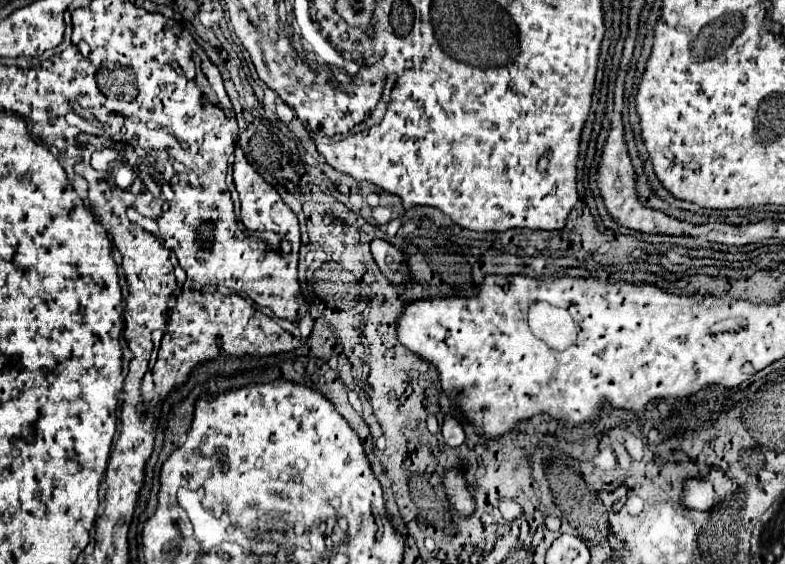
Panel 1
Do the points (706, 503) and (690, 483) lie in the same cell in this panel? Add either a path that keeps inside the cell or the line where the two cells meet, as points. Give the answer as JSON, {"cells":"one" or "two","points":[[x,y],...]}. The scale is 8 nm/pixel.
{"cells":"one","points":[[697,493]]}

